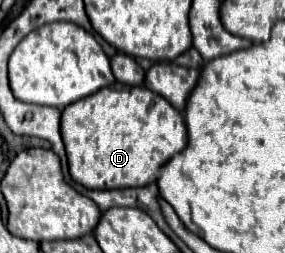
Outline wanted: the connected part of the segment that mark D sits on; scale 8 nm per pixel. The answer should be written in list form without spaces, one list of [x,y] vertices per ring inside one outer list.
[[[114,82],[62,110],[60,132],[74,182],[92,188],[136,188],[156,180],[156,172],[186,146],[186,126],[178,110],[146,86]]]

